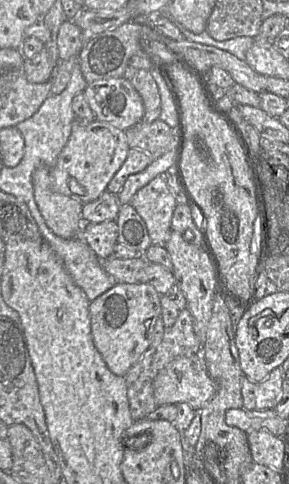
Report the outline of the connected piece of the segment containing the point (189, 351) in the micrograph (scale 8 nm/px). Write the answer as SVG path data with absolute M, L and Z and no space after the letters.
M185 308L179 312L174 325L165 328L162 342L157 346L151 345L124 376L131 417L134 421L146 418L158 407L154 398L153 382L159 372L177 358L200 354L201 348L201 342L194 331L193 317L190 311Z

